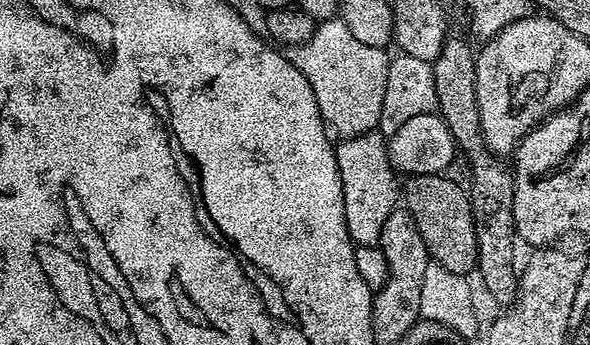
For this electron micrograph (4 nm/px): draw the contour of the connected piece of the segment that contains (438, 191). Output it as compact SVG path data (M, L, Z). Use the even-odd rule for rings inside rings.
M445 174L409 176L404 183L404 210L410 214L412 221L416 221L416 229L420 229L420 237L424 237L431 260L452 273L466 277L475 270L478 262L470 196L463 184L461 187L446 178Z

